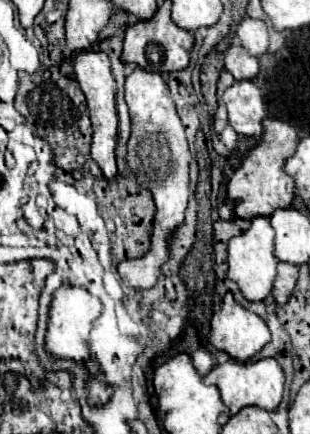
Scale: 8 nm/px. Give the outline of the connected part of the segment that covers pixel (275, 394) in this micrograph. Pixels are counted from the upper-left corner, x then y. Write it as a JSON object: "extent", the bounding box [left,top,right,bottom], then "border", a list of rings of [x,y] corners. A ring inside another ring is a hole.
{"extent":[204,359,284,415],"border":[[[228,359],[222,365],[216,365],[206,377],[204,383],[212,383],[220,389],[224,405],[230,409],[230,415],[236,415],[242,407],[256,405],[266,411],[274,411],[280,401],[282,401],[282,391],[284,391],[284,373],[282,367],[278,365],[276,359],[260,359],[260,361],[248,361],[248,363],[238,363],[234,359]]]}

